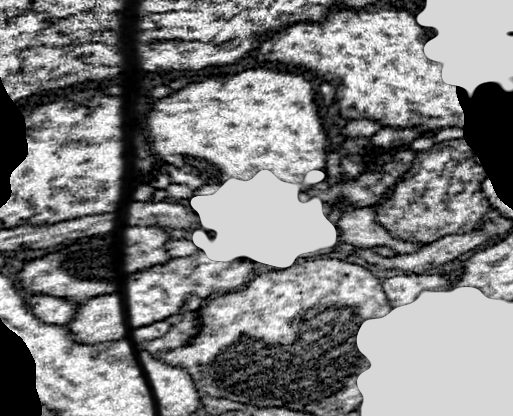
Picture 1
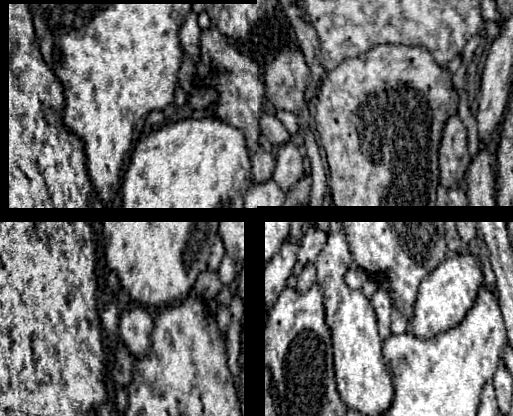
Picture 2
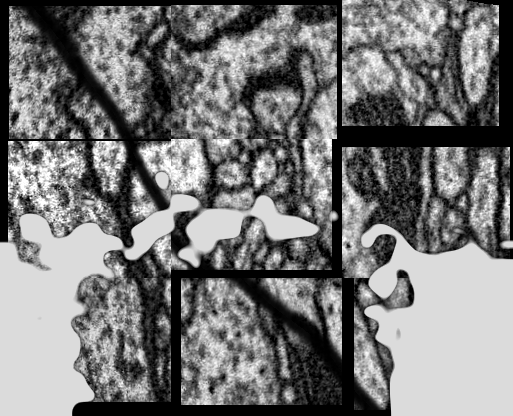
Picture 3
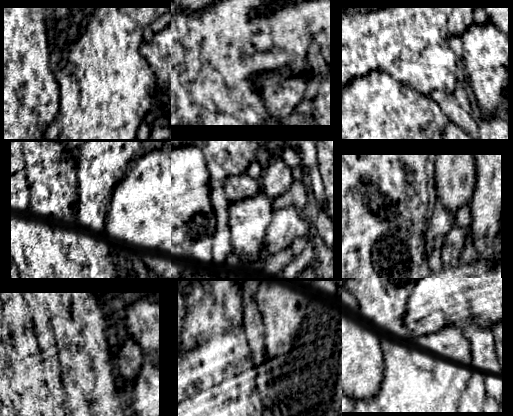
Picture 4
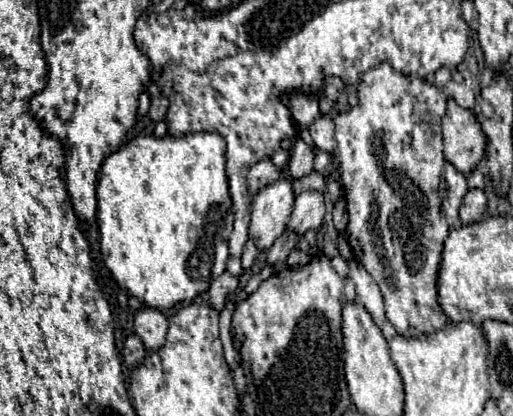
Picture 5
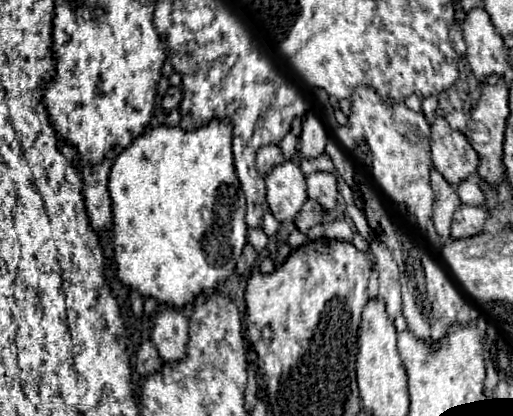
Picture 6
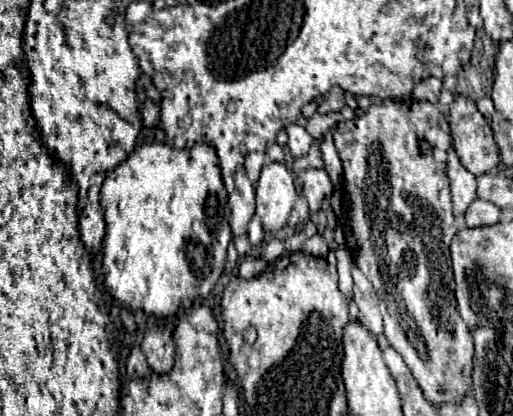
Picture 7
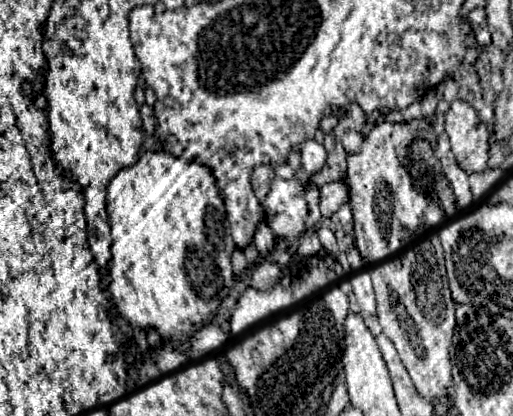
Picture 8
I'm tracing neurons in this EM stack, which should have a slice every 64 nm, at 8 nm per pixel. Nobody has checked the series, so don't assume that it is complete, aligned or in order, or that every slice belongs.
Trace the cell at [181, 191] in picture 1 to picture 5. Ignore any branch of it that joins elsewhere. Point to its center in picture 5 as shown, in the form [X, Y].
[250, 254]

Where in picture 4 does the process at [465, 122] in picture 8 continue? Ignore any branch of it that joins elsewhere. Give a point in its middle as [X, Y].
[455, 163]

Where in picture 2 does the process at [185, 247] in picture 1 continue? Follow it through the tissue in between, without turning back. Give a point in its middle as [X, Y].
[307, 279]

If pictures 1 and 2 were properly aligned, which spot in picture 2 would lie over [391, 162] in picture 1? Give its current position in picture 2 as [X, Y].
[220, 58]

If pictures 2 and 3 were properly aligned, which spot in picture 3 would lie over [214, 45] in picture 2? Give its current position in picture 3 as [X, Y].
[174, 59]

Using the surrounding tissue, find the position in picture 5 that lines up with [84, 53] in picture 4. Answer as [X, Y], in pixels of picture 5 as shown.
[77, 36]

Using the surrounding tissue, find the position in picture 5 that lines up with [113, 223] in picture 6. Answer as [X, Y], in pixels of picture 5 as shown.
[98, 231]

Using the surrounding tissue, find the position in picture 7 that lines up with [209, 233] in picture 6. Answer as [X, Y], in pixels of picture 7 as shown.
[197, 241]

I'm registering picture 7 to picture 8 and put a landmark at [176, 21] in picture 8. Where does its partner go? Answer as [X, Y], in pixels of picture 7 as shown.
[178, 16]

